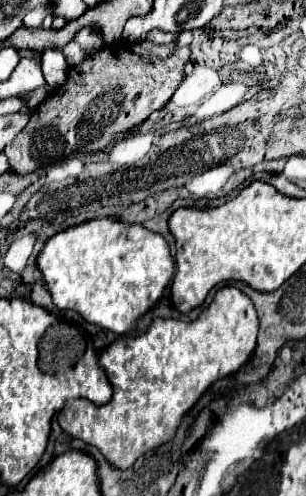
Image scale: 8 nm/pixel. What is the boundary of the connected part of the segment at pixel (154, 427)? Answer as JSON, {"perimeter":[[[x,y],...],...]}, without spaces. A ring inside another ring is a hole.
{"perimeter":[[[220,288],[192,322],[154,318],[144,334],[118,338],[102,350],[98,362],[112,384],[112,400],[104,406],[68,400],[58,414],[58,424],[72,438],[96,446],[112,468],[126,470],[136,458],[172,438],[184,412],[216,380],[238,372],[254,352],[256,334],[256,310],[236,288]]]}

